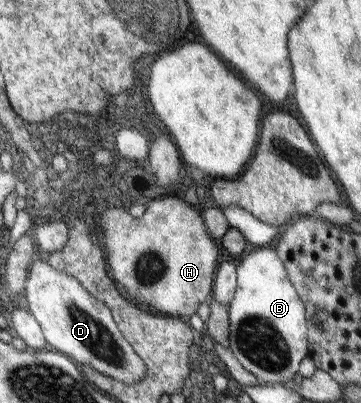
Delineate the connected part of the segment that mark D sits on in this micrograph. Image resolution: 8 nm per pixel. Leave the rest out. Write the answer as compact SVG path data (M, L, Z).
M36 258L32 261L25 291L28 313L38 321L50 349L68 355L76 364L86 364L96 372L126 385L148 373L144 360L134 353L117 328L111 311L104 302L89 294L74 276L55 270Z

